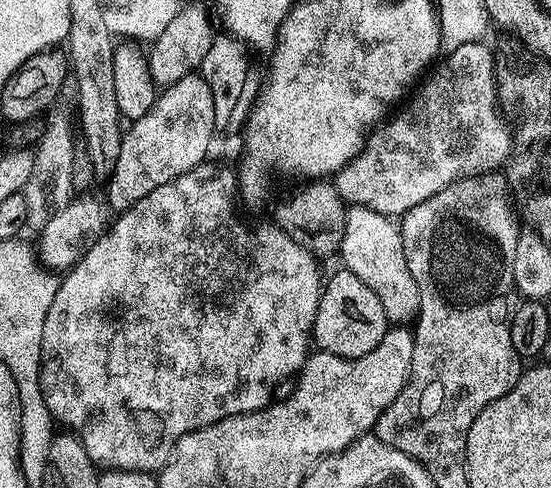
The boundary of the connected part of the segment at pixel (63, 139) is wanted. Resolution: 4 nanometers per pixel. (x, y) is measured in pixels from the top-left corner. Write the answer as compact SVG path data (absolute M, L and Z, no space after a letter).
M62 112L47 115L48 124L38 142L38 147L33 147L34 163L32 176L28 176L28 184L24 184L22 195L28 204L27 227L34 232L41 232L72 200L70 194L74 190L74 134L70 128L69 118Z

